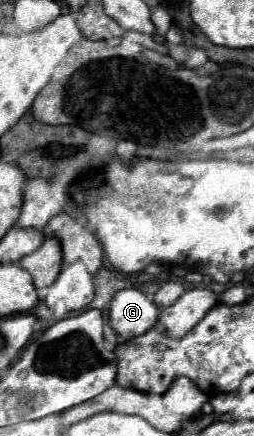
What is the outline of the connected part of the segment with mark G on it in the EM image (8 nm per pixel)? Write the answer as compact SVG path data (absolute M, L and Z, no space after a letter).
M124 288L110 302L110 326L122 338L134 338L156 326L160 310L156 302L136 288Z

